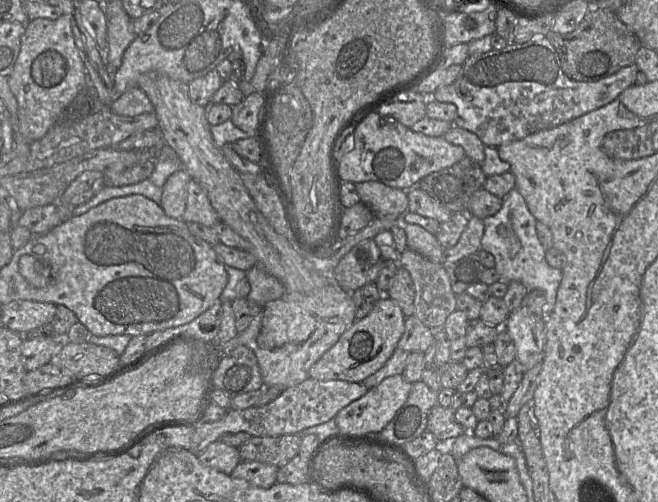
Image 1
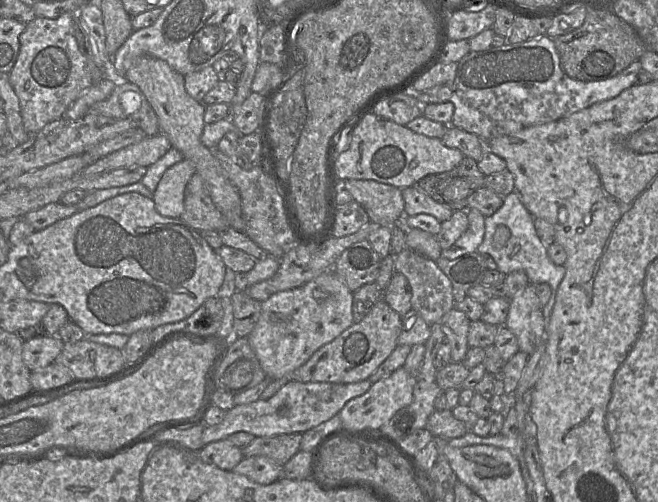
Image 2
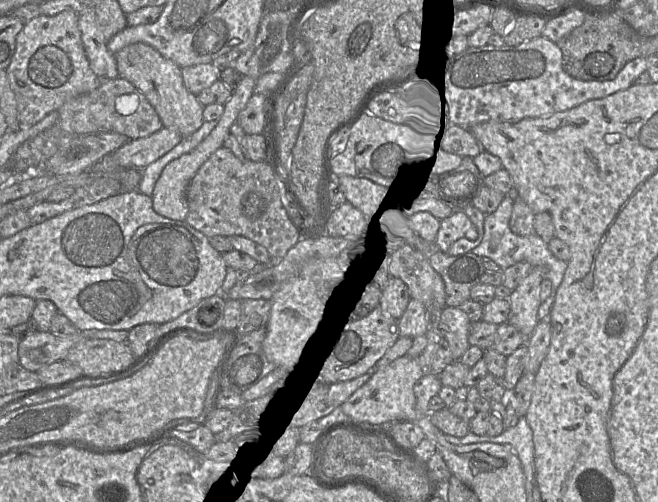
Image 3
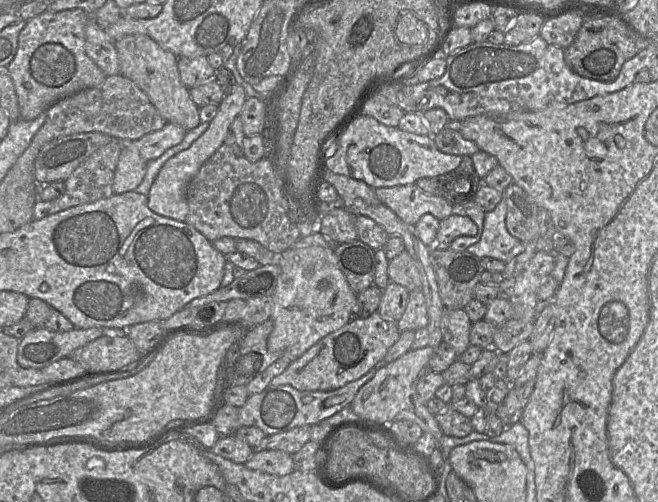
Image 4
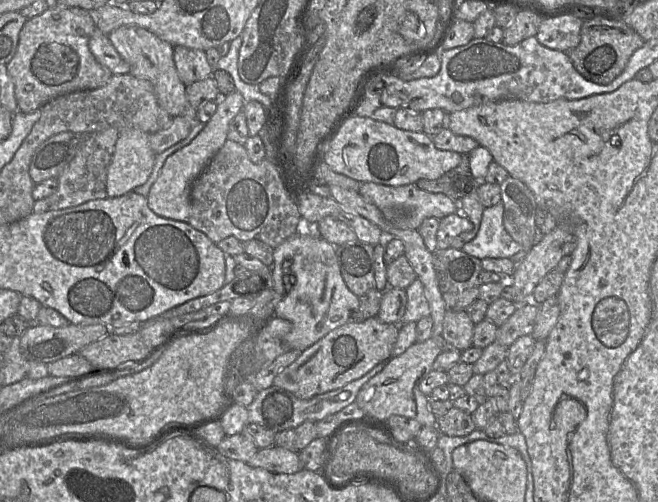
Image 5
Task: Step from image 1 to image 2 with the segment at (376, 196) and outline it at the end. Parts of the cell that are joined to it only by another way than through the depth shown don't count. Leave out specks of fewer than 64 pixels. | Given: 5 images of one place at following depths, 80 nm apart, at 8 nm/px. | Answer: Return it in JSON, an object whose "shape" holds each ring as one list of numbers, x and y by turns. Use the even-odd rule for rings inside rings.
{"shape":[[344,180,353,200,367,212,371,222,381,226,401,223,404,215,404,199,398,187,375,180]]}

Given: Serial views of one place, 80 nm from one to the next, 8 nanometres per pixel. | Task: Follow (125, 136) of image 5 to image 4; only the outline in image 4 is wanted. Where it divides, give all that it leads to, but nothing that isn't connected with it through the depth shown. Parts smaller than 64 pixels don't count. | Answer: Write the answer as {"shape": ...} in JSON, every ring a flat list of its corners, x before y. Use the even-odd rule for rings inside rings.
{"shape":[[124,142,114,172,113,193,122,194,134,191,146,174,147,162,144,161,132,142]]}

